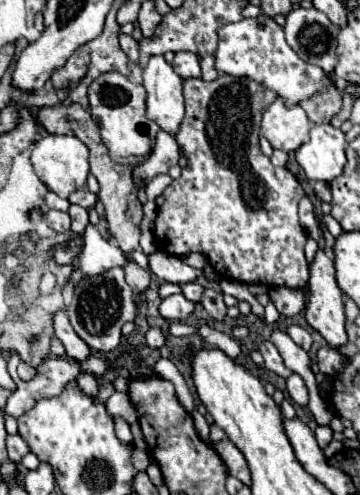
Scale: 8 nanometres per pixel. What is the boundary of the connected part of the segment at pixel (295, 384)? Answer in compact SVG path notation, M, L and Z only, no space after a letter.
M291 373L287 377L287 391L289 391L289 397L297 403L297 405L307 405L307 387L303 383L303 379L297 375L297 373Z

